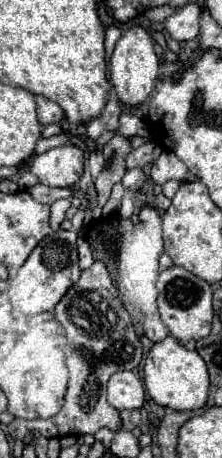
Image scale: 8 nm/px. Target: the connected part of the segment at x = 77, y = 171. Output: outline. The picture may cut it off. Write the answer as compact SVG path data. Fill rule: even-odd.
M75 145L49 149L35 157L29 171L47 187L73 187L83 175L83 151Z

